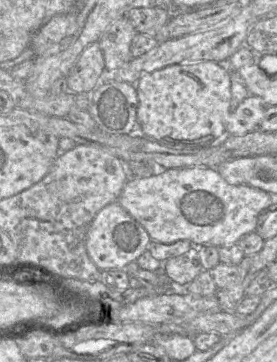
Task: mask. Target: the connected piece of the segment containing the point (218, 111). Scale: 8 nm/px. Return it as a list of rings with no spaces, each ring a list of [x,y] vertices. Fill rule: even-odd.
[[[226,63],[172,64],[142,75],[134,84],[139,100],[137,121],[140,134],[163,145],[182,149],[200,149],[224,142],[230,136],[226,122],[232,97],[232,72]]]

